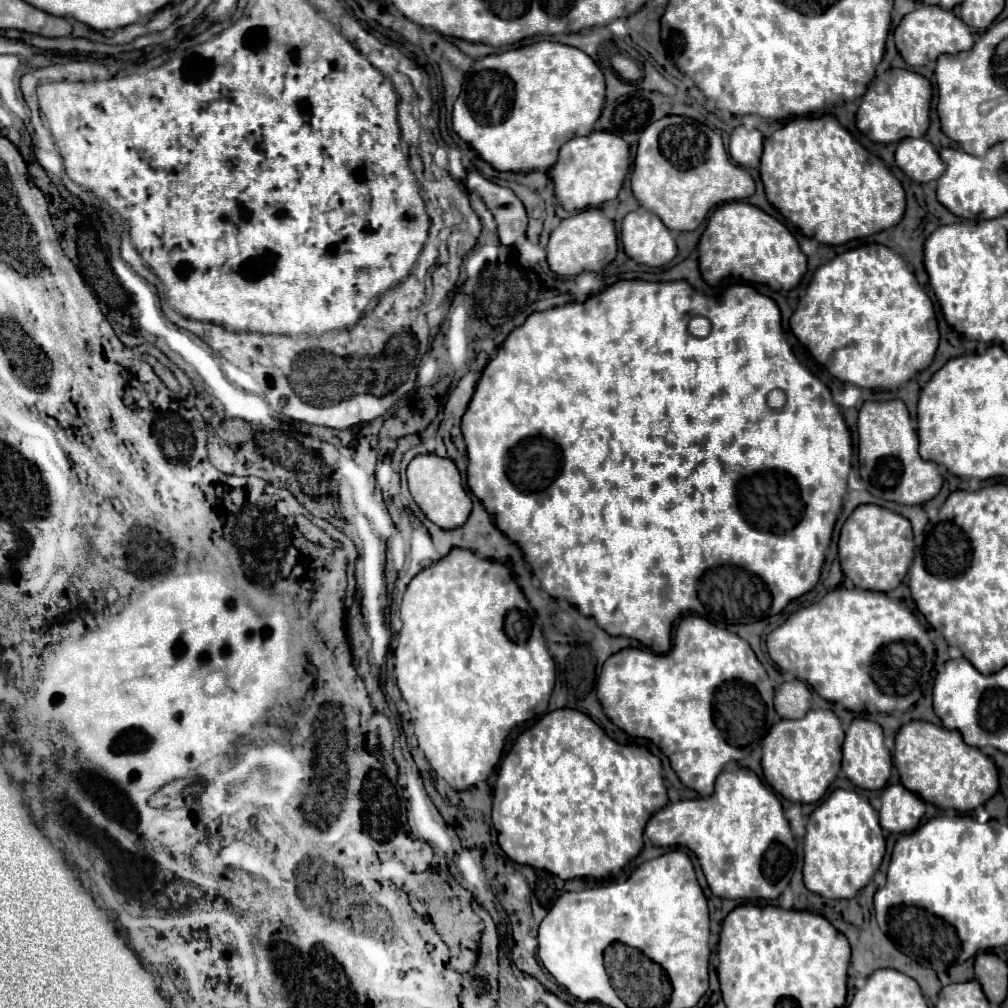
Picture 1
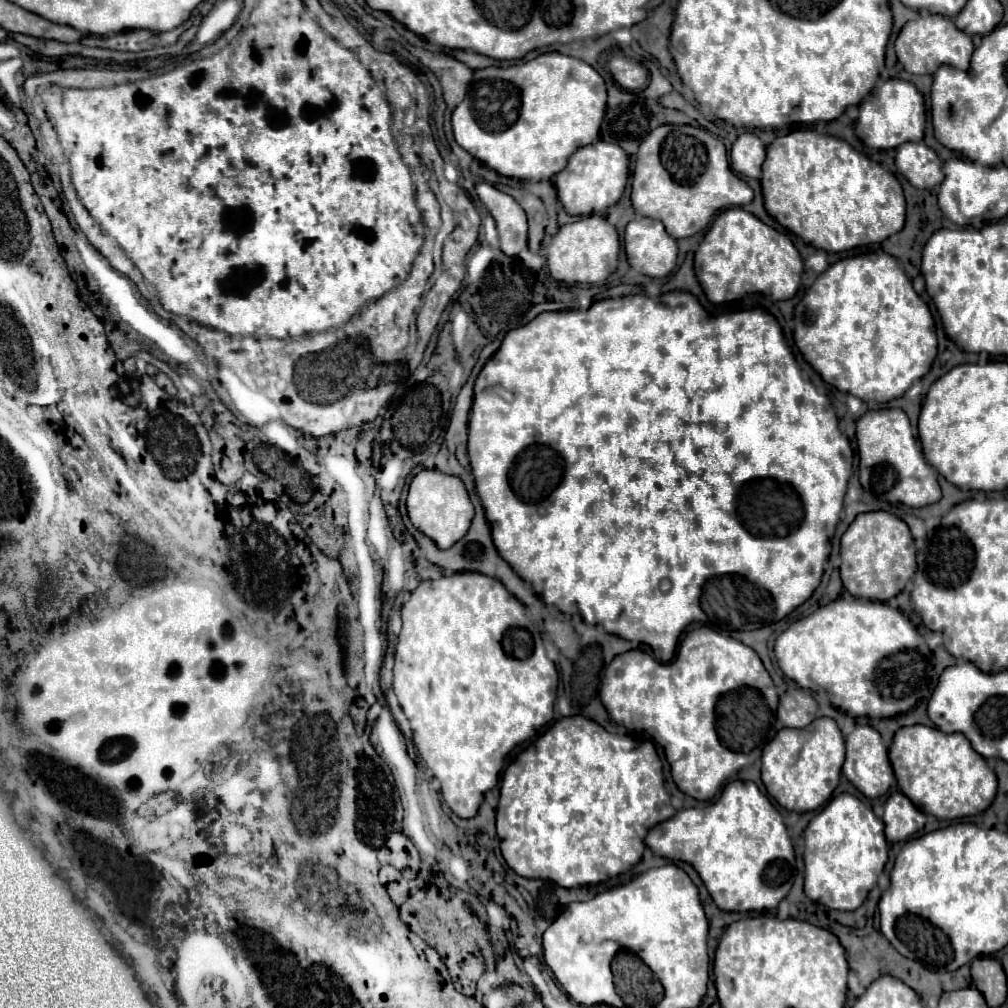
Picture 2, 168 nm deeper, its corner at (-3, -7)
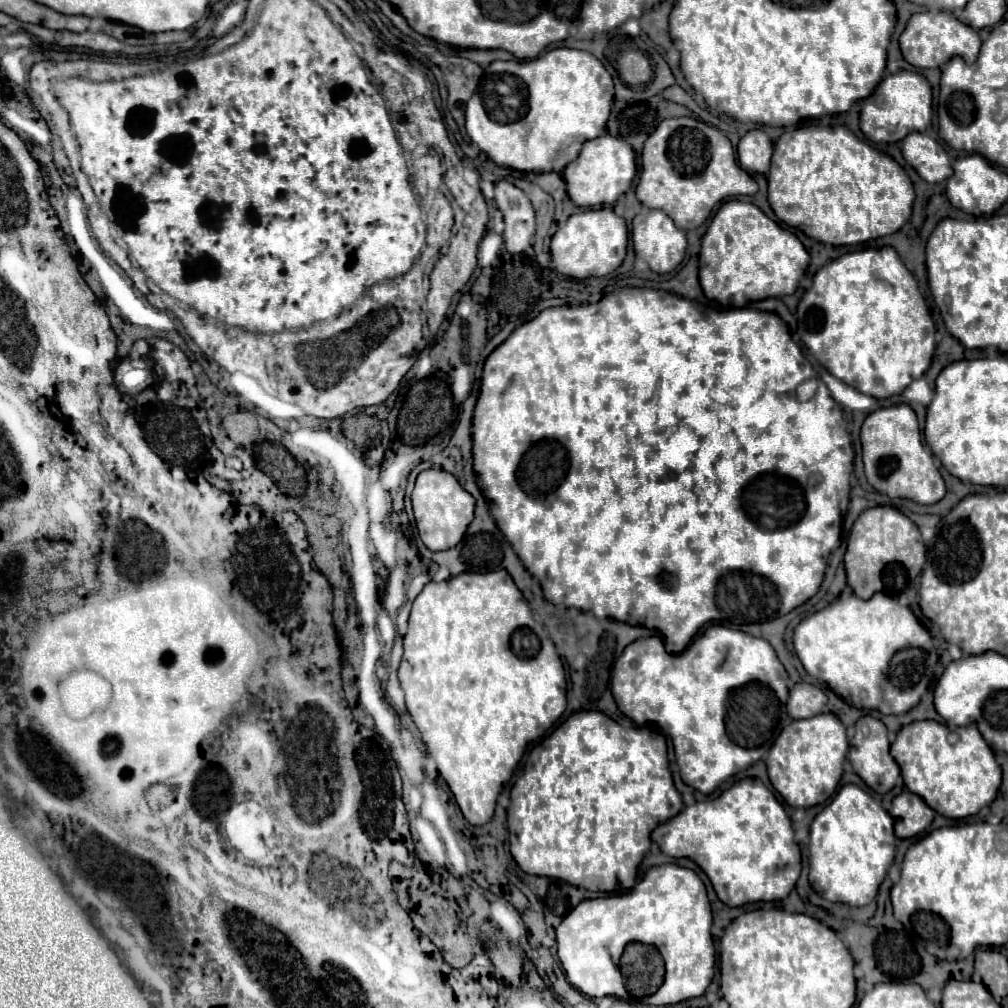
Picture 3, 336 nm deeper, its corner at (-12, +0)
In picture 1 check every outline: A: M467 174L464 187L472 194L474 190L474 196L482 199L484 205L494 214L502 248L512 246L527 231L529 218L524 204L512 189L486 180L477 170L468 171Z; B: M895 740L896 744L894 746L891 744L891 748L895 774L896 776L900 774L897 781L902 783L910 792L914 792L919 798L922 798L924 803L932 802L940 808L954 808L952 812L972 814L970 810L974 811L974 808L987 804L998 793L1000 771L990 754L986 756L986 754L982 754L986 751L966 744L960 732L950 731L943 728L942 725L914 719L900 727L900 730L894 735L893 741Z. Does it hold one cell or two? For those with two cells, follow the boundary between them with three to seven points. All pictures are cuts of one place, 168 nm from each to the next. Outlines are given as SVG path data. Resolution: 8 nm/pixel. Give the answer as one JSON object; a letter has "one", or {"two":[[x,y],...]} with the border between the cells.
{"A":"one","B":"one"}

